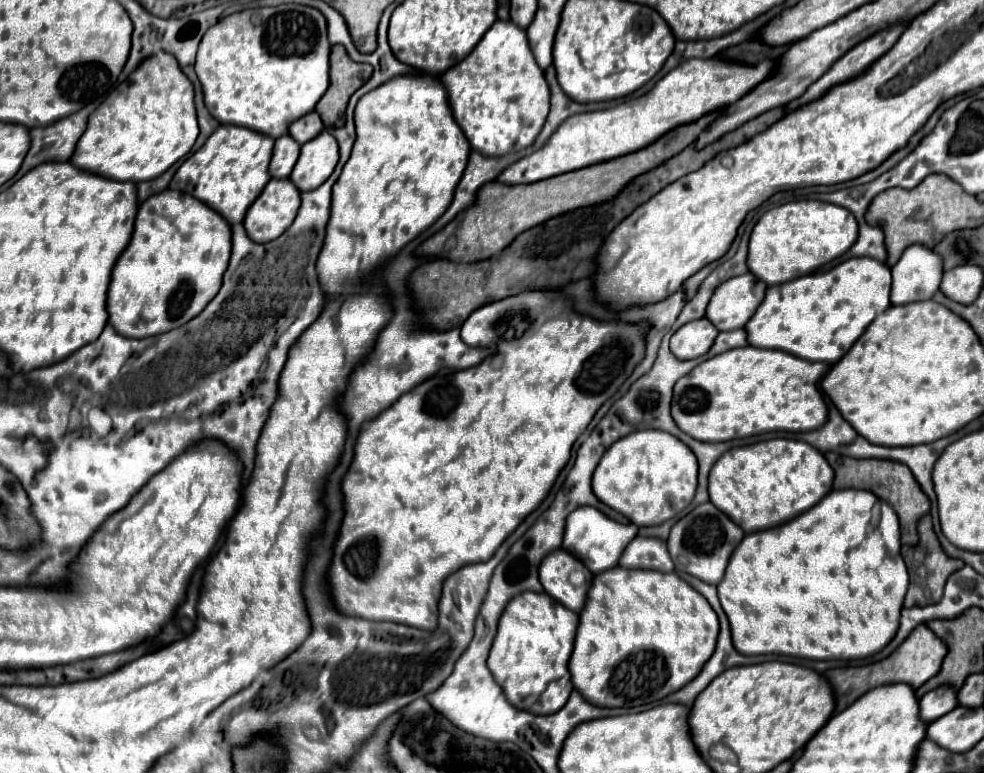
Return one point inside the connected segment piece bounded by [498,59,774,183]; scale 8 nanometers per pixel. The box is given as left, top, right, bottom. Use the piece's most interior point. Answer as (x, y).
(697, 86)

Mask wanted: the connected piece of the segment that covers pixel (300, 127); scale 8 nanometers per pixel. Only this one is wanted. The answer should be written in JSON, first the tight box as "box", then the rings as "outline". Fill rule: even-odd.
{"box":[290,113,324,145],"outline":[[[308,113],[306,117],[300,117],[298,121],[294,121],[294,125],[290,125],[290,135],[302,145],[302,143],[314,139],[322,129],[324,129],[324,125],[322,125],[322,119],[318,117],[318,113]]]}

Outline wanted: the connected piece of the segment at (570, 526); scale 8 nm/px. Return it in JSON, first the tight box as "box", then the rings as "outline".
{"box":[562,505,638,575],"outline":[[[586,505],[574,509],[574,513],[570,513],[570,517],[566,517],[566,519],[568,521],[566,521],[566,529],[564,529],[562,549],[566,549],[572,557],[578,557],[594,575],[616,567],[618,559],[622,555],[622,549],[638,533],[636,525],[632,525],[632,523],[624,525],[624,523],[618,523],[618,521],[612,521],[602,511],[598,511],[594,507],[586,507]]]}

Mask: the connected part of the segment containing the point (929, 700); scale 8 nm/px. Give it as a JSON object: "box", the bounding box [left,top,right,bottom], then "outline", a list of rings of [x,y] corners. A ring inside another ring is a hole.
{"box":[920,685,958,723],"outline":[[[942,685],[938,689],[928,691],[922,699],[920,699],[920,717],[926,723],[932,723],[934,719],[946,715],[948,711],[952,711],[958,705],[956,701],[956,691],[948,685]]]}

